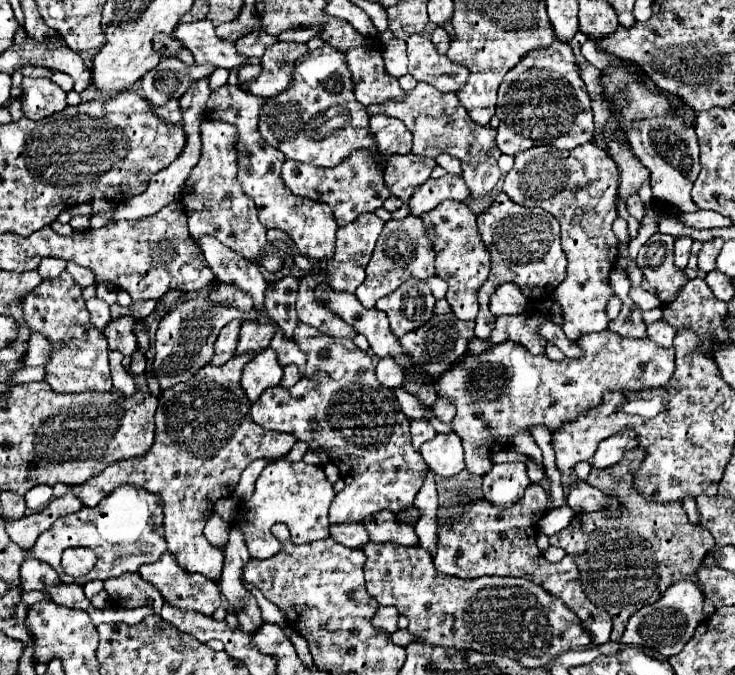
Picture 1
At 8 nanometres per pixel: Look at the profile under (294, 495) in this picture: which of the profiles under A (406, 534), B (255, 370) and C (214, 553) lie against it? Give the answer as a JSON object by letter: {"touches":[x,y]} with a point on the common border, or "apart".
{"A":"apart","B":"apart","C":{"touches":[276,459]}}

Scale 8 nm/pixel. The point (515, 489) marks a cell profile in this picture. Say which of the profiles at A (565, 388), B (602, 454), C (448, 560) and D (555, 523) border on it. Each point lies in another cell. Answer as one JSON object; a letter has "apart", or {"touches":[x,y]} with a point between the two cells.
{"A":{"touches":[488,471]},"B":"apart","C":{"touches":[509,505]},"D":"apart"}

